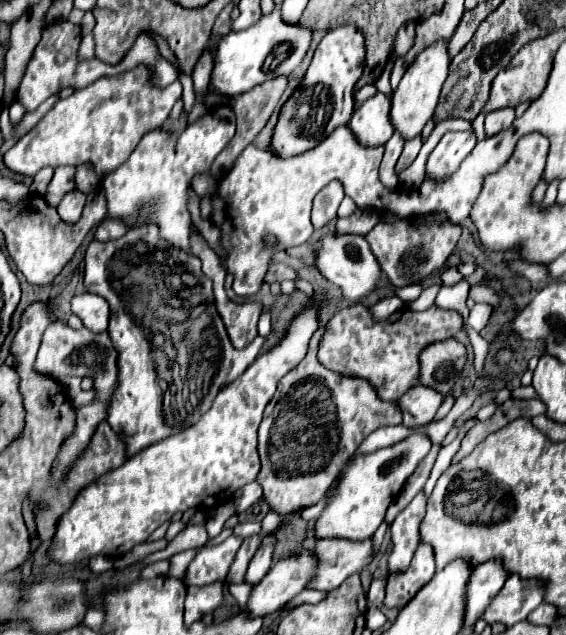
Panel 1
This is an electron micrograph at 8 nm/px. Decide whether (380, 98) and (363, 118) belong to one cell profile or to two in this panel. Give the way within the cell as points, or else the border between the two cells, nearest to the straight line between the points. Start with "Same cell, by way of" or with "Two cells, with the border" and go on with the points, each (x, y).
Same cell, by way of (375, 111)

